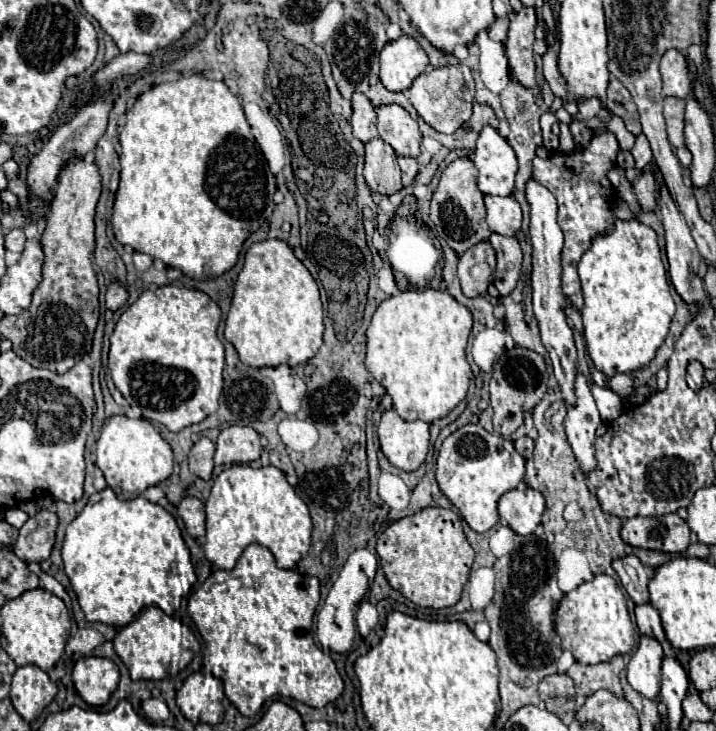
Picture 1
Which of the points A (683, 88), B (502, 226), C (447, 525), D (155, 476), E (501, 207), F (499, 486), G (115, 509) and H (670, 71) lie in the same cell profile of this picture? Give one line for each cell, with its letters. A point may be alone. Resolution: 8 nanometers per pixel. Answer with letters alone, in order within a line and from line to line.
A H
B E
C
D
F
G

